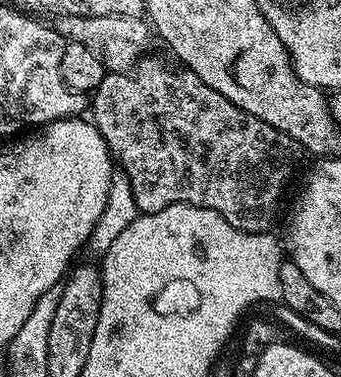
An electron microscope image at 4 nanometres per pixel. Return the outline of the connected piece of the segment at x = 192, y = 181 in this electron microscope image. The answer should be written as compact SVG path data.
M154 54L147 55L128 72L107 74L92 94L92 122L100 130L115 165L131 184L139 213L159 212L173 204L195 204L216 210L241 232L267 231L266 223L278 208L282 187L298 164L300 145L268 122L228 102L224 94L212 90L194 72L170 64L157 60Z

